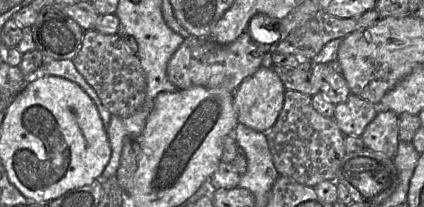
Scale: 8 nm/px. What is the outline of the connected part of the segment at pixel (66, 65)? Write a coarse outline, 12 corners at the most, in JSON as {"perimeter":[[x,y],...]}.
{"perimeter":[[72,60],[46,61],[31,81],[45,75],[58,76],[80,85],[98,107],[107,126],[111,114],[93,88],[77,71]]}

